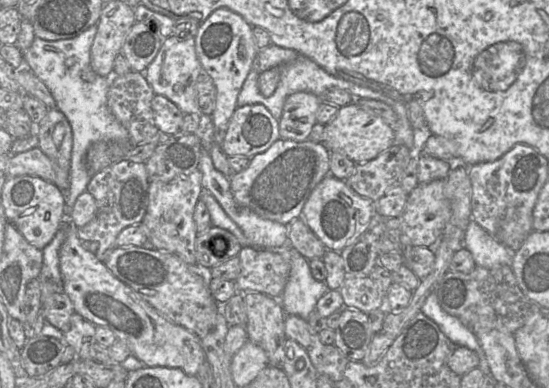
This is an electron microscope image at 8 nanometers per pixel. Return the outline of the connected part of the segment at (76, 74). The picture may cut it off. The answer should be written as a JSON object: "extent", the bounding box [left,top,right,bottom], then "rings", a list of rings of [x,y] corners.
{"extent":[23,24,129,292],"rings":[[[97,24],[70,39],[56,41],[43,40],[35,37],[31,46],[23,52],[24,66],[31,70],[49,89],[56,107],[67,118],[72,129],[72,150],[70,158],[69,187],[64,192],[64,218],[51,242],[42,249],[42,267],[40,280],[51,281],[63,292],[59,269],[59,251],[66,239],[67,225],[71,225],[70,213],[77,197],[86,191],[92,176],[85,164],[88,148],[99,141],[129,143],[129,133],[111,114],[107,105],[109,78],[96,74],[90,65],[90,50],[97,32]]]}

